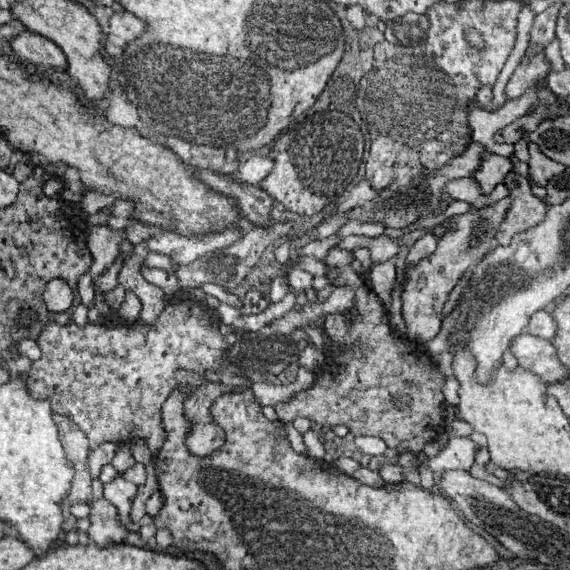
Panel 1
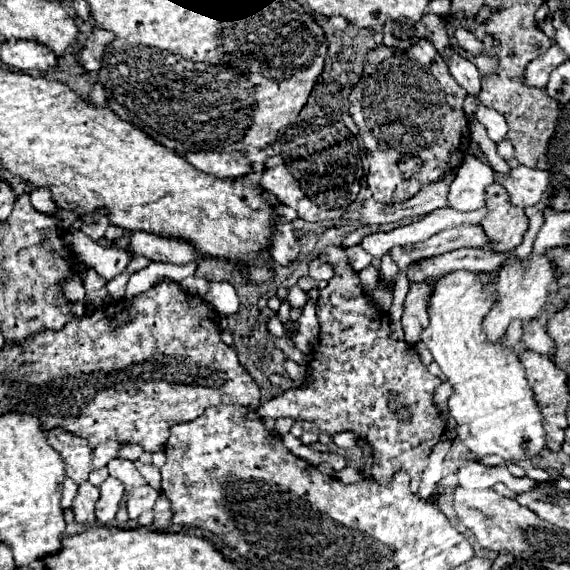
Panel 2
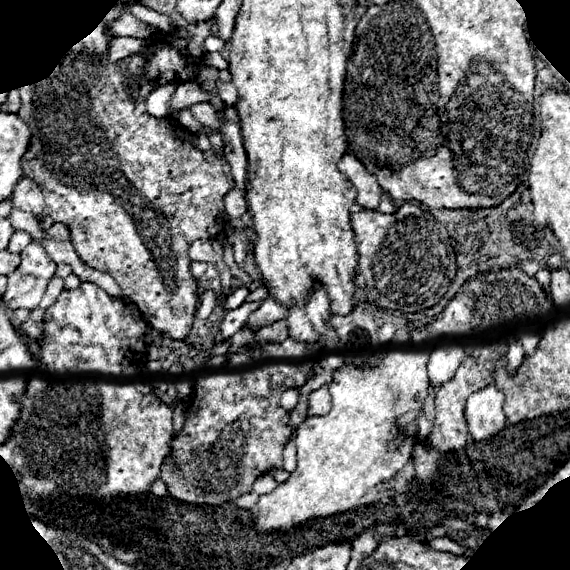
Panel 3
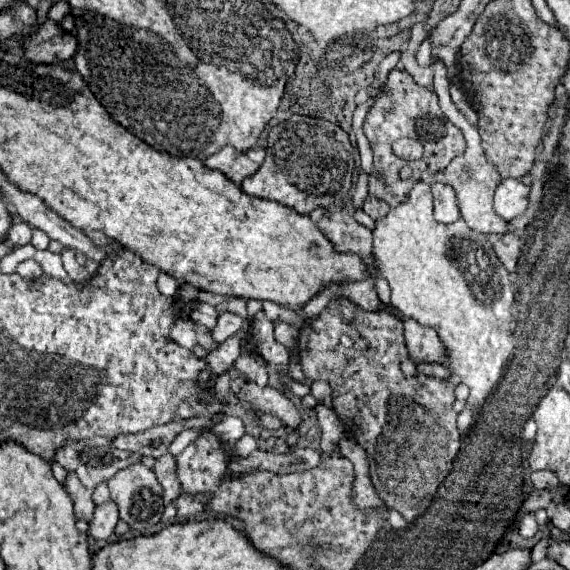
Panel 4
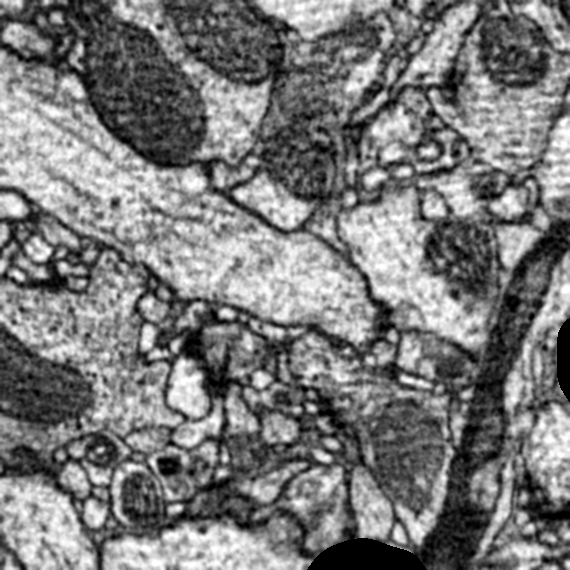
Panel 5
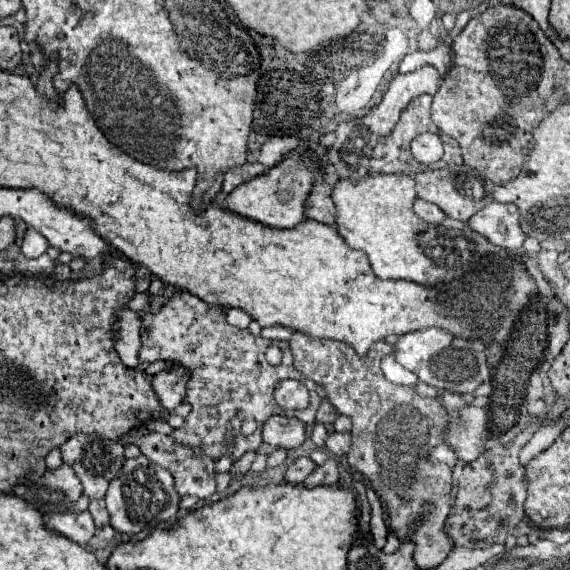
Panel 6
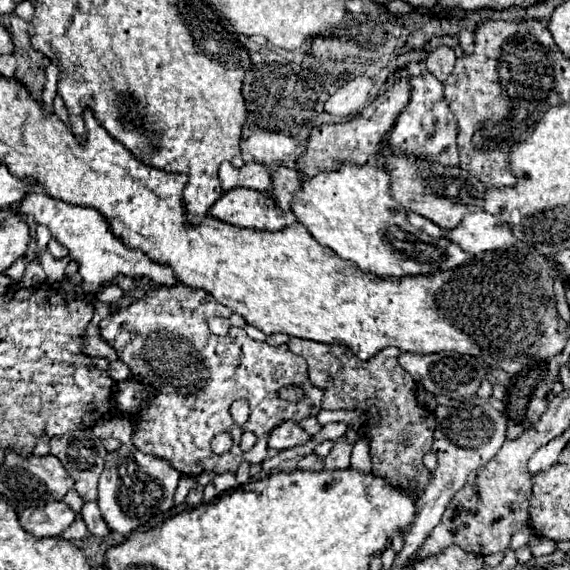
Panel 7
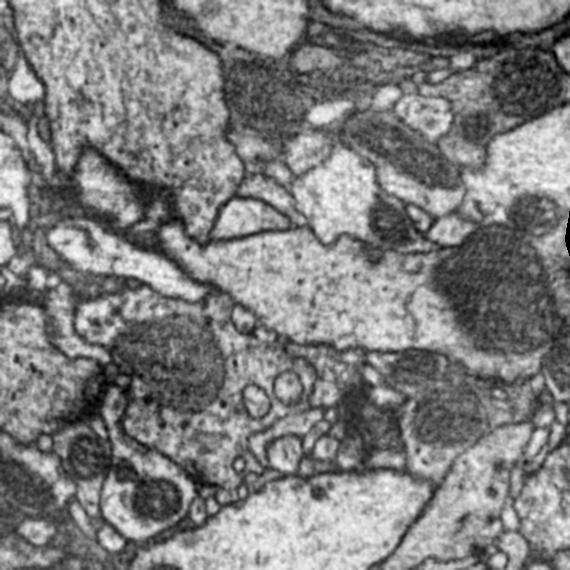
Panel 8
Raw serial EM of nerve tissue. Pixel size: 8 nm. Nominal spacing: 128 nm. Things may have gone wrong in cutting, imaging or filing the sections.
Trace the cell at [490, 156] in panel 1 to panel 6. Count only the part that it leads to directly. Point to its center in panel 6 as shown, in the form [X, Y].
[426, 211]

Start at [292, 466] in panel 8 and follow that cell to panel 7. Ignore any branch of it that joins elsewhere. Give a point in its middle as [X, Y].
[290, 436]

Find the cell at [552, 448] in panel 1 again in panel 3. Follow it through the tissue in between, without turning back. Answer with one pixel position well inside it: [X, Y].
[364, 440]

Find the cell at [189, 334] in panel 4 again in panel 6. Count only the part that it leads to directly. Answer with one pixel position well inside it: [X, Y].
[128, 343]

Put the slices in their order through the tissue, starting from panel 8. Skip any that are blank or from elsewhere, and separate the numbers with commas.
8, 7, 6, 5, 4, 3, 2, 1

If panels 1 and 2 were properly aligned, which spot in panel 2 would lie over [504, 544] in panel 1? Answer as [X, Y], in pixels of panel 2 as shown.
[495, 538]

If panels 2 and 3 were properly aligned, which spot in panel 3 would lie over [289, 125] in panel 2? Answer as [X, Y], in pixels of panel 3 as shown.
[430, 213]

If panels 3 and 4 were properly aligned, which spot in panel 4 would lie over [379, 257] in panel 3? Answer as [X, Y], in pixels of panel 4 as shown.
[296, 184]

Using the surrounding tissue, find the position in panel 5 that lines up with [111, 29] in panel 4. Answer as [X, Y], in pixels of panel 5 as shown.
[114, 24]

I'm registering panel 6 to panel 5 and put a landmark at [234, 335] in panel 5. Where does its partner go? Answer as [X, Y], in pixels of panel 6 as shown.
[246, 332]

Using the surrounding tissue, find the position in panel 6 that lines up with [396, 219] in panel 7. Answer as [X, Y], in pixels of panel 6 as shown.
[404, 208]

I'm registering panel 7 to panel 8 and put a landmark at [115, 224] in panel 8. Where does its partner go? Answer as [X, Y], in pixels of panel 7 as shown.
[124, 221]

